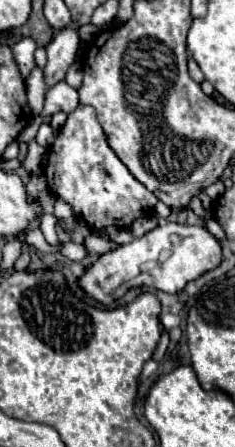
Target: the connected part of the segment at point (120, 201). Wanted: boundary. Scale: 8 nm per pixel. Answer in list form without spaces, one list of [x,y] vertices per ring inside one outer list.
[[[79,105],[69,113],[65,125],[61,127],[55,143],[47,153],[43,175],[55,197],[71,205],[73,213],[89,225],[91,235],[103,239],[109,239],[107,233],[101,235],[103,229],[111,225],[129,229],[135,219],[147,217],[159,201],[155,193],[139,183],[121,163],[121,159],[111,151],[91,105]]]

